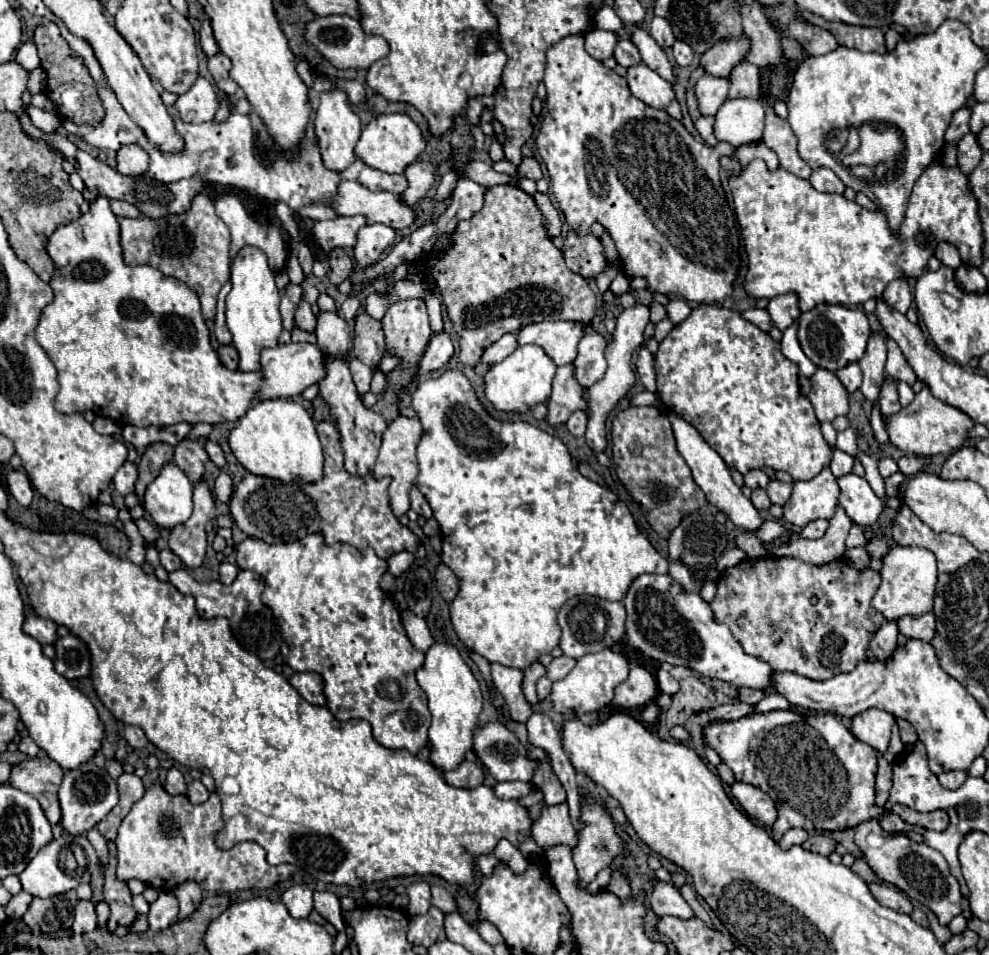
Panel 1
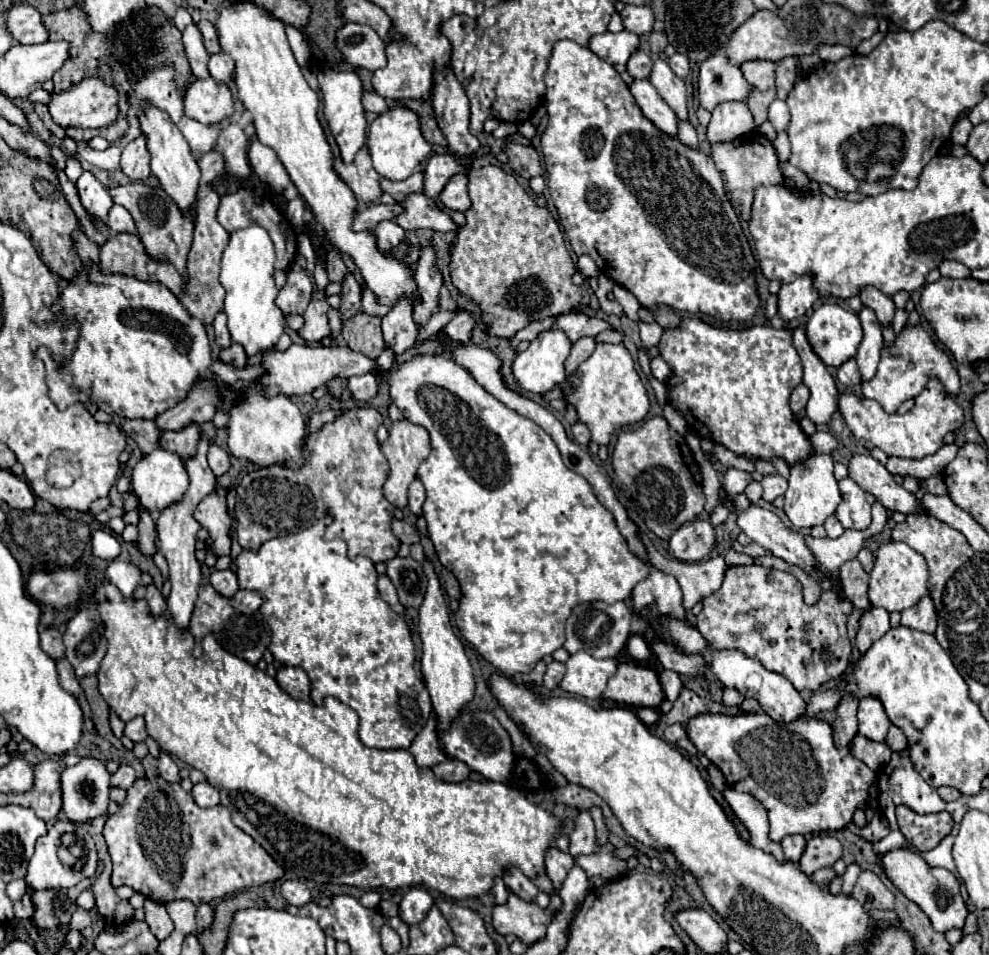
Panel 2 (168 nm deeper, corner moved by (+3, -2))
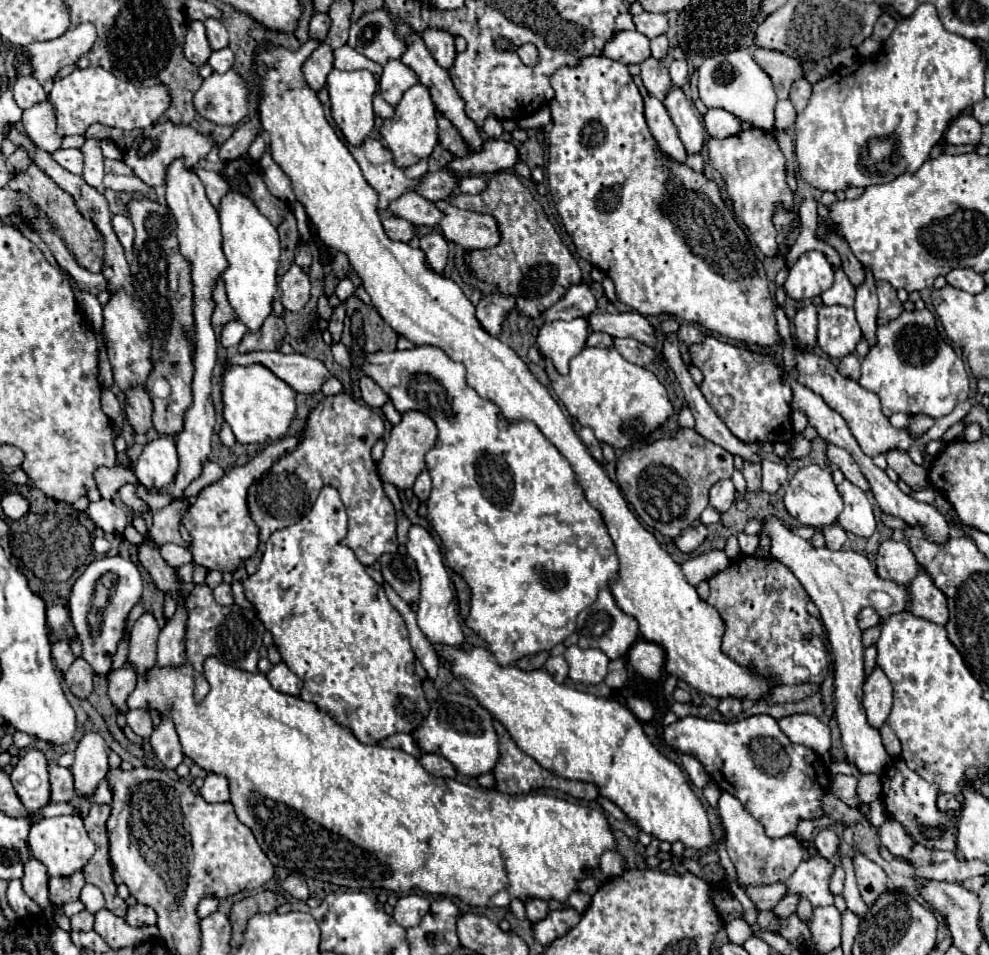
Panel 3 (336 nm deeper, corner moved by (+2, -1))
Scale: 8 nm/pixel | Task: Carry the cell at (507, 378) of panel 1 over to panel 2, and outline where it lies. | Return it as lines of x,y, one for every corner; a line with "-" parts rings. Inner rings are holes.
543,331
535,341
531,341
527,351
517,355
513,361
513,375
523,389
545,395
567,377
565,359
571,347
573,345
563,331

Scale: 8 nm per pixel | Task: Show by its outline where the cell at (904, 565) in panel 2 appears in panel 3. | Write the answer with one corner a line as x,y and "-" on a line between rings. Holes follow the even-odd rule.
886,540
880,544
880,550
876,554
876,572
880,578
908,588
920,572
920,564
904,542

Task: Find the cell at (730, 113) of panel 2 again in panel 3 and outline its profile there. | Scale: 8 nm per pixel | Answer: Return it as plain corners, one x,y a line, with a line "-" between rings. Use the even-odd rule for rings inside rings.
710,108
704,114
704,126
706,126
708,134
714,138
728,138
742,130
740,120
734,114
720,110
720,108

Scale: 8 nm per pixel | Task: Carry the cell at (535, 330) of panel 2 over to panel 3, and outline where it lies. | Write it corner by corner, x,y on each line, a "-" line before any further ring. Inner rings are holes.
586,282
570,286
566,296
556,302
552,308
544,312
544,322
550,324
554,320
574,320
590,316
596,310
596,298
592,296

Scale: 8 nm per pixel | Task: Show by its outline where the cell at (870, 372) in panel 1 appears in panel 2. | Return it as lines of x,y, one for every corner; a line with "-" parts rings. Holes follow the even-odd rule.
863,305
863,311
857,313
861,327
863,327
863,341
859,345
859,351
855,355
855,361
861,369
863,381
873,379
879,359
881,359
881,349
883,349
883,335
881,335
881,323
877,321
875,311

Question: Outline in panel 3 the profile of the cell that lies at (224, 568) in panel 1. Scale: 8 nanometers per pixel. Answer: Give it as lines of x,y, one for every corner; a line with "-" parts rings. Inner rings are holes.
226,582
218,584
218,586
214,588
214,598
216,598
216,602
218,602
218,604
222,604
222,606
232,606
232,604
234,604
234,600
232,600
230,584
226,584

